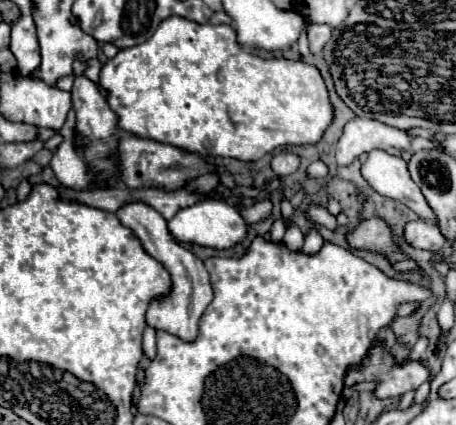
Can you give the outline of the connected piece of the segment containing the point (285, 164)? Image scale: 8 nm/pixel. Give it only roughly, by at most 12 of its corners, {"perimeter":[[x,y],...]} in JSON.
{"perimeter":[[279,153],[271,161],[271,169],[279,177],[295,173],[299,157]]}

